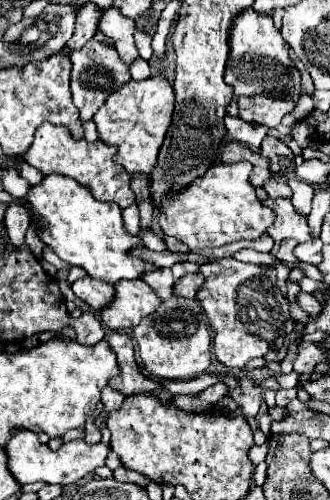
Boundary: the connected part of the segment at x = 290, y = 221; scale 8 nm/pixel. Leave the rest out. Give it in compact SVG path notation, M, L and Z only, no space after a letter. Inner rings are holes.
M266 198L262 204L272 208L276 212L276 222L266 230L266 234L274 240L274 247L270 254L276 257L276 253L282 240L294 238L298 242L310 240L310 230L306 224L306 218L296 214L292 202L288 198Z

